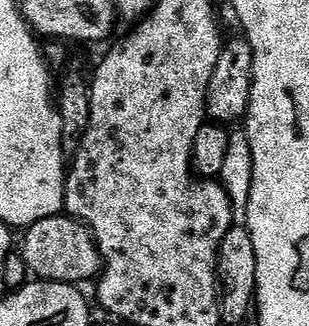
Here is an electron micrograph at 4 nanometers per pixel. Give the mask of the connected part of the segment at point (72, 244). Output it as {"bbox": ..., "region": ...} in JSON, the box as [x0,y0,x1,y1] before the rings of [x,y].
{"bbox":[21,215,103,285],"region":[[[68,215],[39,219],[39,223],[24,230],[22,237],[25,238],[21,241],[21,257],[34,278],[58,281],[64,285],[100,278],[103,268],[101,252],[97,250],[89,228],[80,221]]]}

